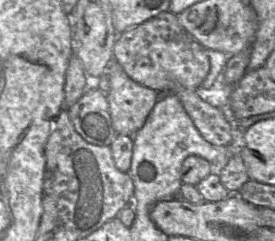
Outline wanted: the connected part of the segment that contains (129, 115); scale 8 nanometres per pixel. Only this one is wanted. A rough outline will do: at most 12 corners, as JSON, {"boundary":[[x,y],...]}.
{"boundary":[[109,63],[107,101],[113,128],[134,136],[158,92]]}

